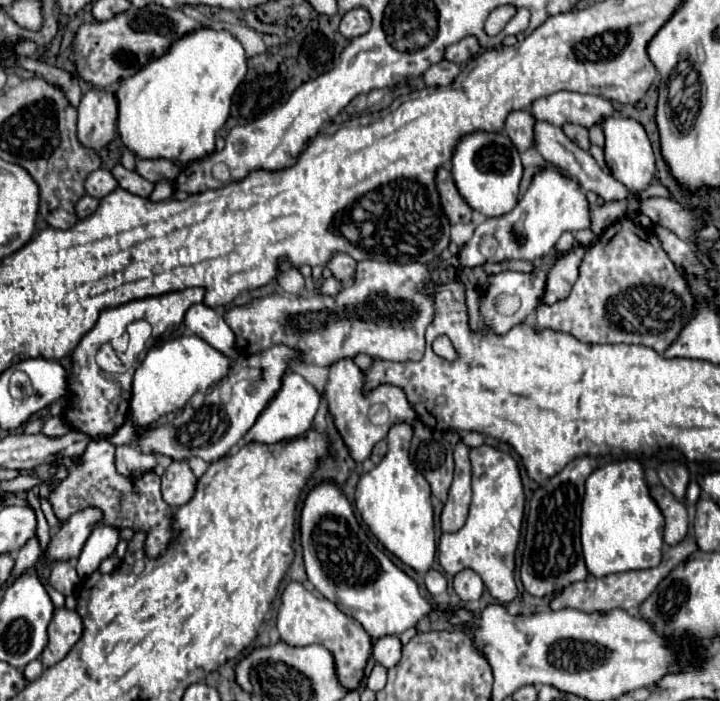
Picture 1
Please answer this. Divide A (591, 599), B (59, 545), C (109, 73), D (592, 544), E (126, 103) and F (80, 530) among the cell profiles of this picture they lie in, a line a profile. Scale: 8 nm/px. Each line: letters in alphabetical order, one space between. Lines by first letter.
A
B F
C
D
E

